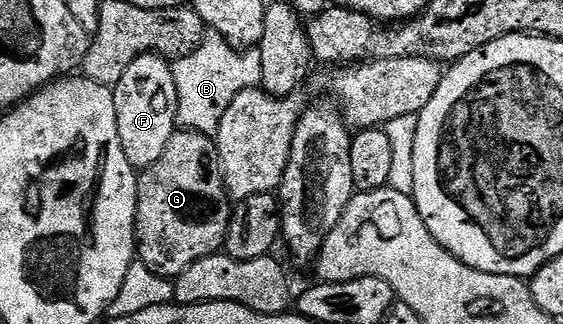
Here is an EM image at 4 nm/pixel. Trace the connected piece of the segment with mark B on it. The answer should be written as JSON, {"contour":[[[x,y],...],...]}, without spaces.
{"contour":[[[208,32],[205,33],[203,46],[190,52],[190,56],[177,58],[172,62],[174,84],[178,88],[176,117],[185,130],[215,136],[226,108],[230,108],[230,100],[234,100],[238,92],[260,86],[262,56],[259,49],[236,48],[231,51],[232,58],[227,58],[226,55],[220,54],[219,48],[216,47],[224,45],[223,36]]]}

